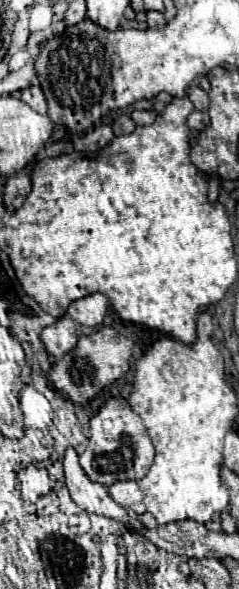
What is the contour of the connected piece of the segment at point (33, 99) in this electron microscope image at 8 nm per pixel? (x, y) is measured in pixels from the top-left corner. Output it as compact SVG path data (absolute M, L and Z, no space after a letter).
M38 85L24 89L24 91L22 91L22 101L28 103L28 105L30 105L34 111L38 111L40 115L46 115L46 111L48 111L48 103L46 103L44 93L42 93L42 89L40 89Z

